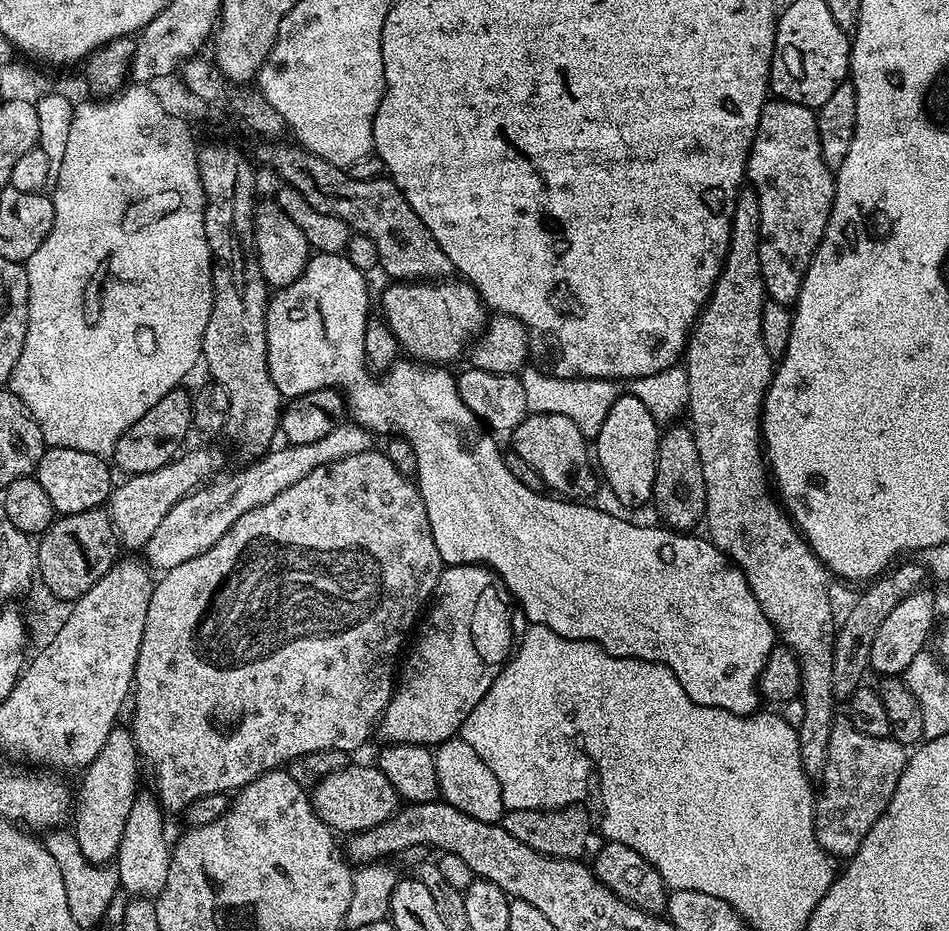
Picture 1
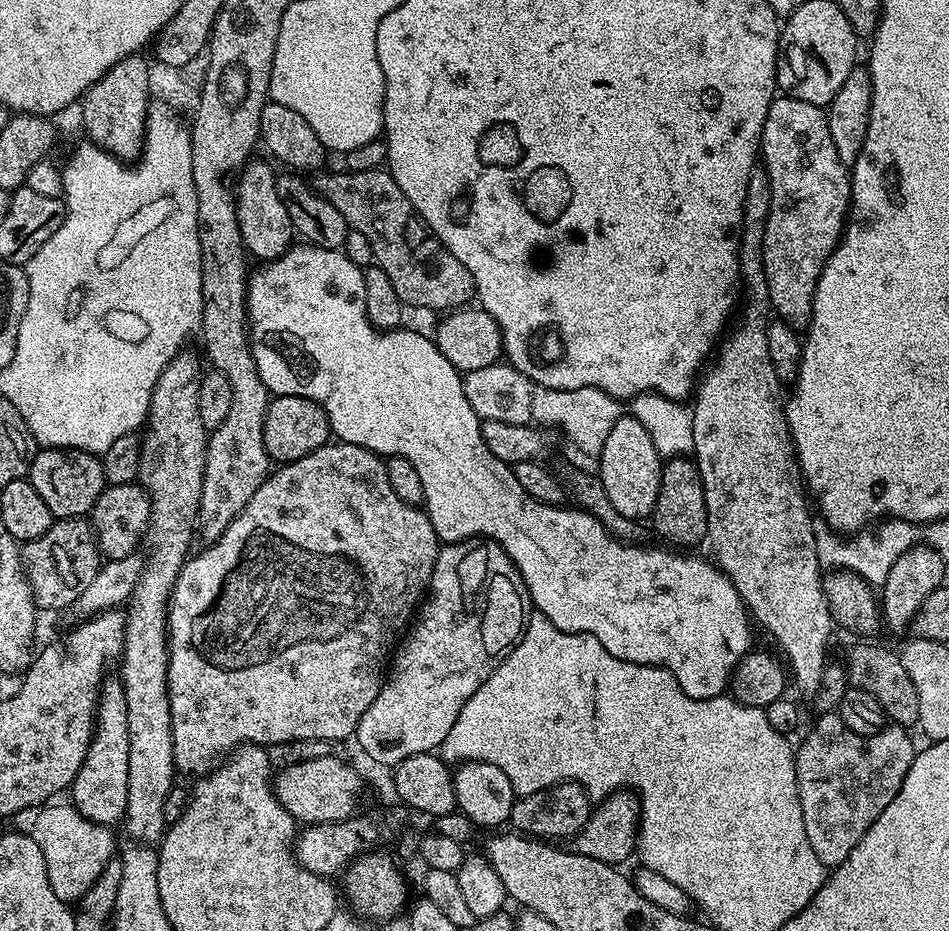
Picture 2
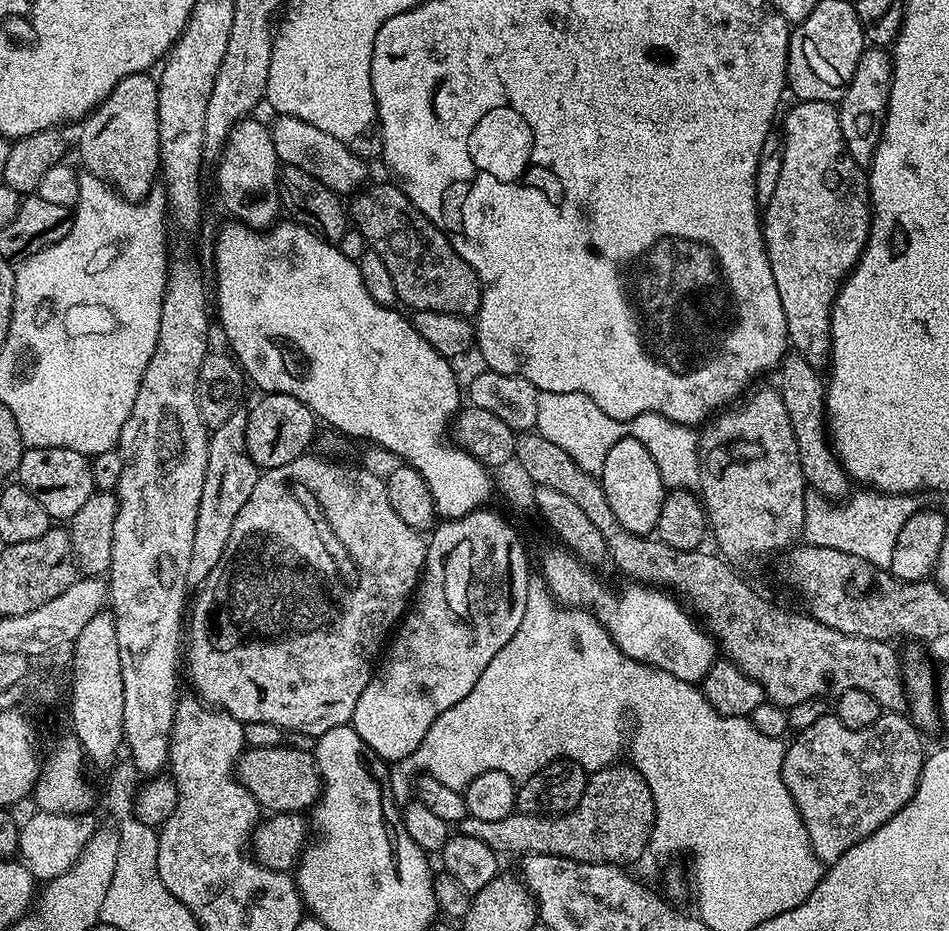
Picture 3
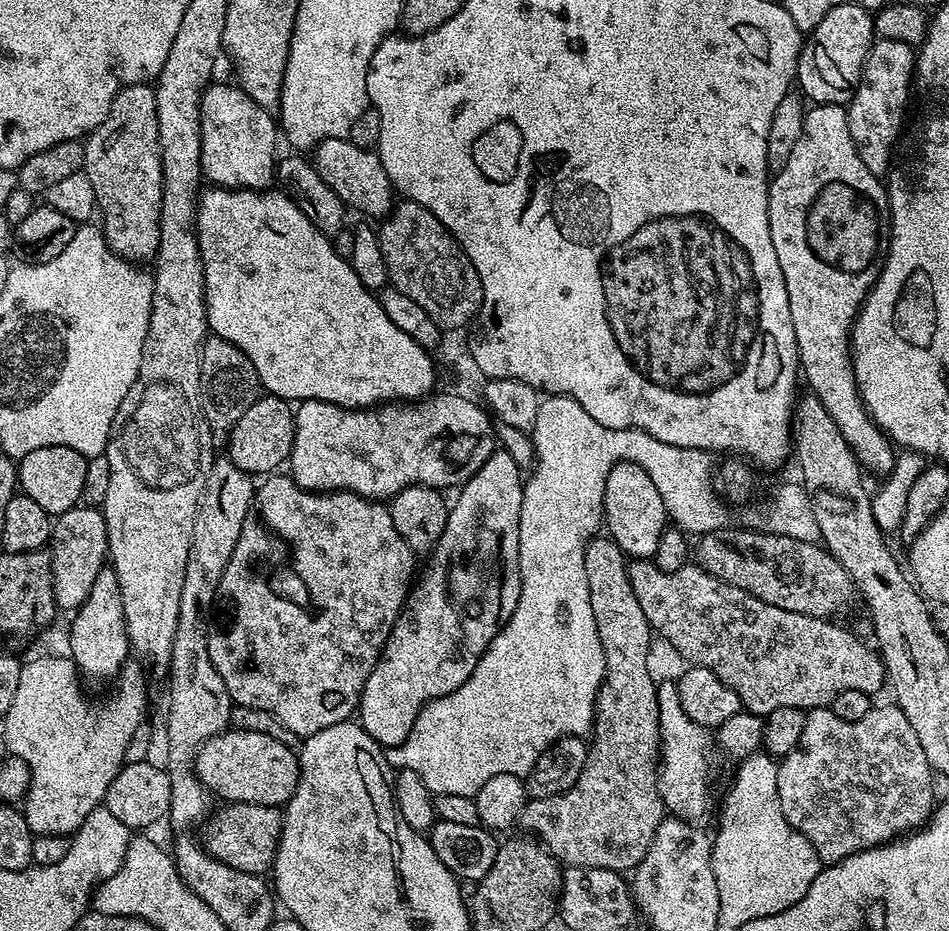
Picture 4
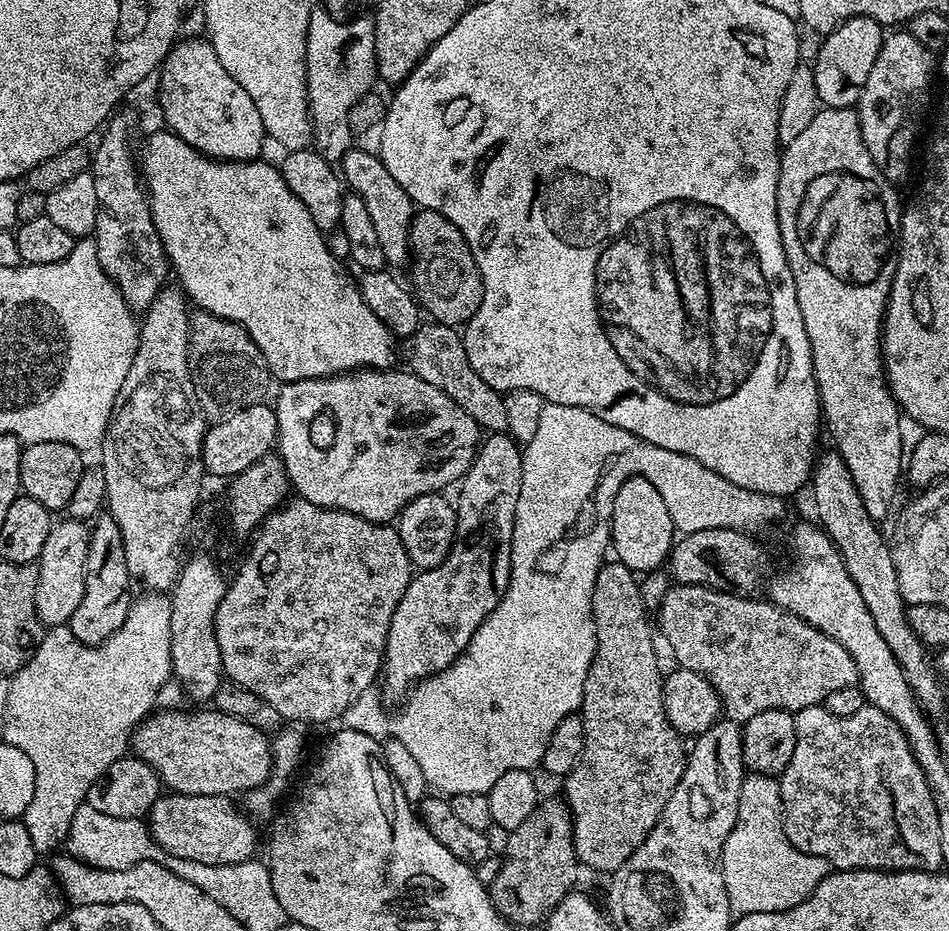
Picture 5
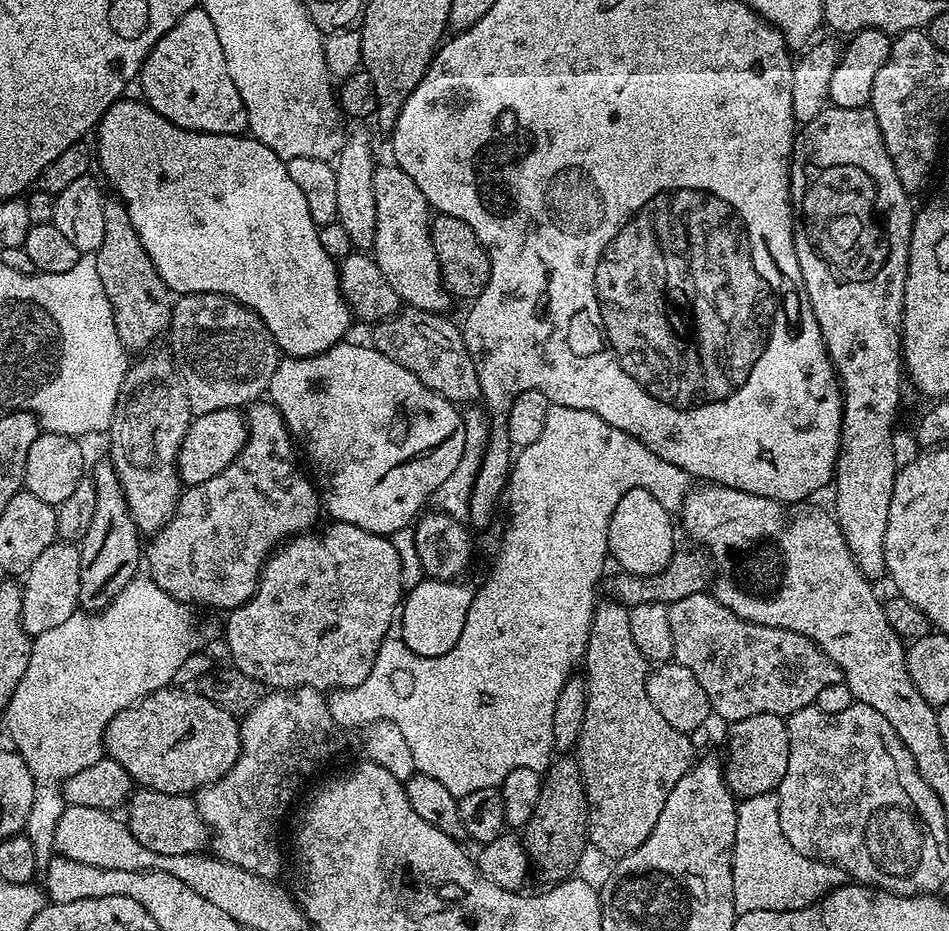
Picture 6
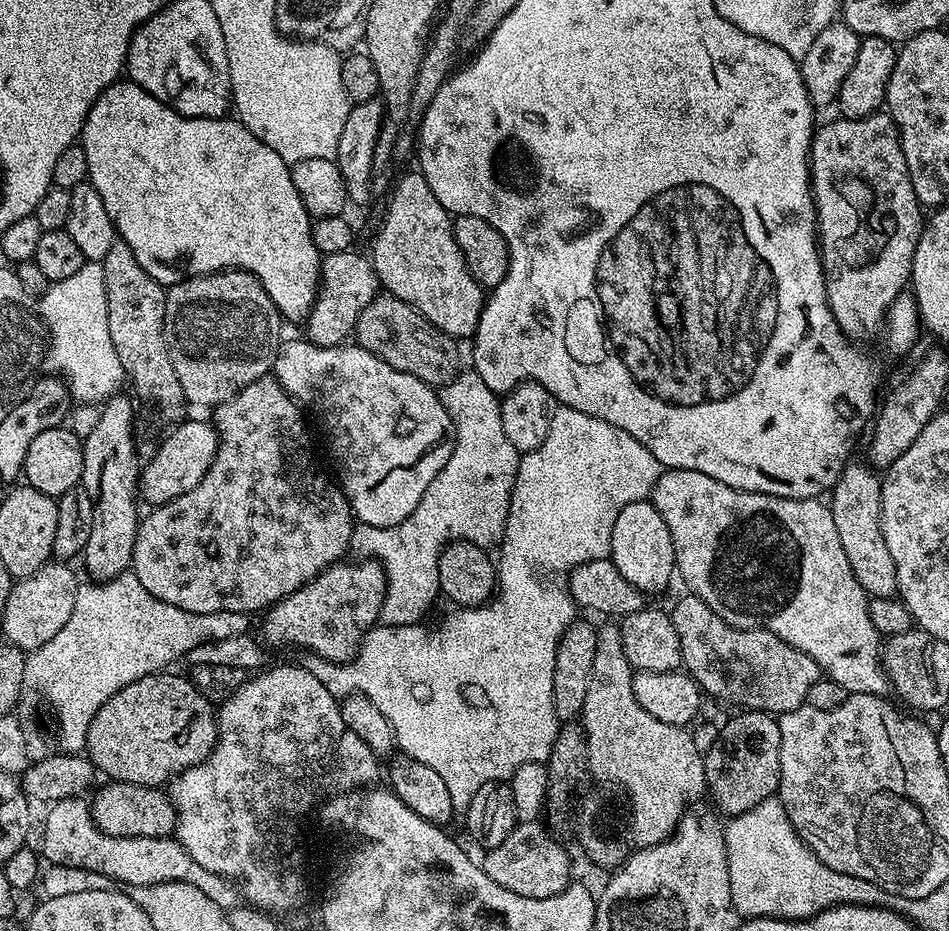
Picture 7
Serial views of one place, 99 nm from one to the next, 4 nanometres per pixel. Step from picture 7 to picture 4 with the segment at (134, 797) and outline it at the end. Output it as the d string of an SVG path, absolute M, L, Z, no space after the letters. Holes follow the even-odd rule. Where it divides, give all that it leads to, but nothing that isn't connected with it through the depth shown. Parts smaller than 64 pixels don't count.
M225 803L217 807L202 825L202 843L218 862L251 876L267 873L272 867L284 825L283 811L277 806Z

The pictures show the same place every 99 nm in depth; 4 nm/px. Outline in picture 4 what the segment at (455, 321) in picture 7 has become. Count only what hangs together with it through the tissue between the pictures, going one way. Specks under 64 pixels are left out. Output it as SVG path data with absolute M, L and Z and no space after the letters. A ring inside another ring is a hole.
M326 138L314 149L314 163L318 174L322 174L322 182L326 182L351 211L353 208L375 218L383 218L392 211L394 189L386 174L386 166L380 161L379 151L356 146L348 138Z

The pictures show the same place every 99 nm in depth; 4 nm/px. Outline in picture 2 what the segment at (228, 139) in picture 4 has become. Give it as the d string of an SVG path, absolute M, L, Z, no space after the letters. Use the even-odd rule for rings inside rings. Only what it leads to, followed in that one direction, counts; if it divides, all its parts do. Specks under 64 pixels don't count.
M259 158L245 164L240 180L236 183L236 205L238 206L238 228L242 230L242 242L249 257L257 261L276 260L293 247L294 229L282 198L278 198L277 173L272 172L271 163L263 164Z

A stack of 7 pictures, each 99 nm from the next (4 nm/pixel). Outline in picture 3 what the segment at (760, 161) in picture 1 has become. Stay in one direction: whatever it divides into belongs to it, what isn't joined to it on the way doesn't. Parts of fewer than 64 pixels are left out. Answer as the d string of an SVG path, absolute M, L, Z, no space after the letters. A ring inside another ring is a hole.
M802 100L793 103L788 113L783 113L784 161L782 174L778 174L778 186L774 198L762 212L764 249L782 300L782 314L786 316L788 343L795 351L820 370L829 363L832 351L830 318L832 303L841 284L860 260L868 245L868 231L872 225L872 205L868 202L868 178L865 169L854 163L842 138L840 109L831 100Z

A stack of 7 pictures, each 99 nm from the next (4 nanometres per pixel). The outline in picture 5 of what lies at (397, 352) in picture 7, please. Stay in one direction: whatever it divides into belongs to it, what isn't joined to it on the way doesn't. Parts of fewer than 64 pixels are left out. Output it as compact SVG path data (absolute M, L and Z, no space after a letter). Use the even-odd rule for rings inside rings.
M435 322L421 323L414 334L403 337L402 360L403 356L408 363L405 364L407 371L422 378L422 382L430 382L430 386L442 390L442 394L446 394L450 402L462 406L462 410L466 410L466 414L470 414L470 418L474 418L476 425L485 433L507 432L504 396L478 378L474 366L470 366L470 358L466 358L461 333L455 327Z

